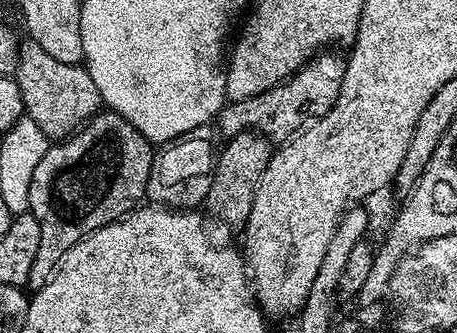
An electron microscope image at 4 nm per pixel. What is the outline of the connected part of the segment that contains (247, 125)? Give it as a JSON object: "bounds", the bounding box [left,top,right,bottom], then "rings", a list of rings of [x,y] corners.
{"bounds":[215,51,346,143],"rings":[[[336,51],[317,53],[293,77],[289,77],[285,84],[276,85],[257,97],[247,97],[241,101],[229,100],[216,117],[215,128],[225,138],[245,131],[260,133],[273,143],[283,143],[288,138],[295,137],[300,130],[307,129],[313,121],[326,116],[338,99],[346,61],[343,56],[339,57],[332,52]]]}

